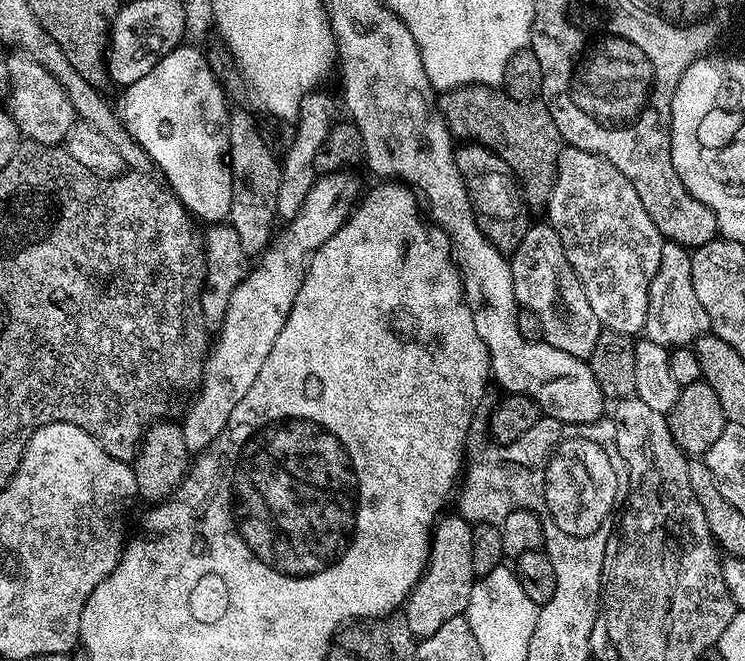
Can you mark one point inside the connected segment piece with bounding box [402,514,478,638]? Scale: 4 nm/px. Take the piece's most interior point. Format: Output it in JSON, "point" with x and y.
{"point":[443,592]}

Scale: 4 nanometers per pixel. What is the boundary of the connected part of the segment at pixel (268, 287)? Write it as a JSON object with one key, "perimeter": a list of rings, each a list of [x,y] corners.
{"perimeter":[[[341,170],[321,175],[314,182],[310,194],[306,194],[306,202],[302,202],[298,214],[283,225],[281,232],[279,229],[275,233],[270,246],[264,249],[258,260],[260,265],[257,268],[255,265],[238,290],[234,290],[226,318],[218,326],[217,332],[220,333],[217,336],[215,333],[214,343],[208,349],[200,390],[180,424],[189,453],[205,452],[219,436],[224,435],[230,414],[234,414],[238,402],[246,398],[246,390],[254,386],[254,378],[258,378],[262,362],[266,362],[274,341],[278,334],[282,334],[282,326],[294,306],[294,298],[302,286],[312,253],[343,226],[361,195],[360,180],[352,172],[355,171]]]}

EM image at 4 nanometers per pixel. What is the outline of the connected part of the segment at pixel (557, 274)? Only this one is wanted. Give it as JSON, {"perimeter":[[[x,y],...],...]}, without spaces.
{"perimeter":[[[541,222],[529,226],[526,238],[518,242],[518,250],[510,253],[510,263],[517,305],[526,310],[534,310],[534,315],[542,326],[543,343],[558,350],[566,350],[566,354],[571,356],[591,357],[602,326],[598,322],[598,314],[594,314],[586,299],[586,290],[582,290],[582,282],[578,282],[562,250],[562,242],[551,224]]]}

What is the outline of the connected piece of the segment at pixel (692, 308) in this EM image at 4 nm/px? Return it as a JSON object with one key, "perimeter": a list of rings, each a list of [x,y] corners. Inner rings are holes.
{"perimeter":[[[665,242],[662,246],[662,262],[658,262],[658,274],[654,274],[654,282],[650,282],[643,339],[671,350],[695,345],[698,337],[711,332],[710,314],[706,314],[694,290],[692,252],[680,244]]]}

